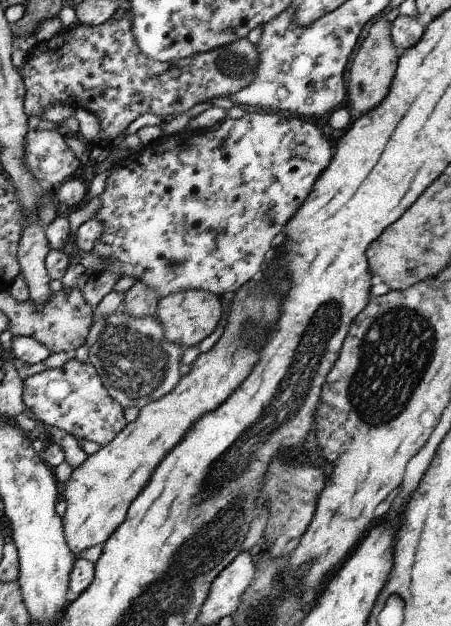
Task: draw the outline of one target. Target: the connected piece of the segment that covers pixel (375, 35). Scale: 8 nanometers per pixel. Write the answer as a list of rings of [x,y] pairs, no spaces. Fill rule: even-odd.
[[[384,17],[368,30],[368,36],[352,60],[350,76],[346,78],[349,108],[356,114],[352,120],[356,120],[360,114],[366,114],[368,110],[376,108],[386,98],[394,79],[394,70],[396,70],[399,56],[400,52],[394,47],[391,40],[391,24]]]

